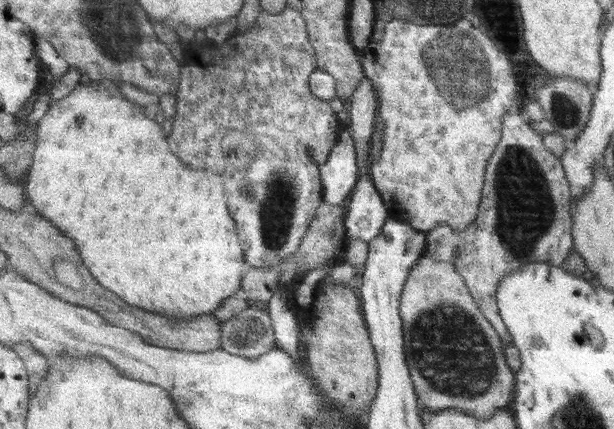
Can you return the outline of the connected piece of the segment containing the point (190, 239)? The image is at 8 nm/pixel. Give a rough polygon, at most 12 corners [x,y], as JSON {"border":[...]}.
{"border":[[115,81],[50,103],[24,184],[128,304],[251,267],[223,174]]}

